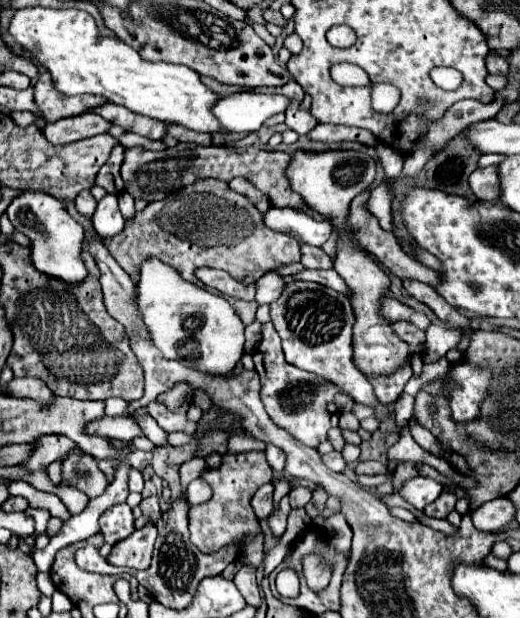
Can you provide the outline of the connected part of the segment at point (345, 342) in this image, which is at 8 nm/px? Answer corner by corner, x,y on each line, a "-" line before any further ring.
296,281
288,283
282,297
272,303
270,315
282,339
282,349
288,363
330,379
334,385
344,389
356,403
372,405
378,417
390,415
390,409
374,399
372,385
352,363
352,327
356,319
350,299
318,283

